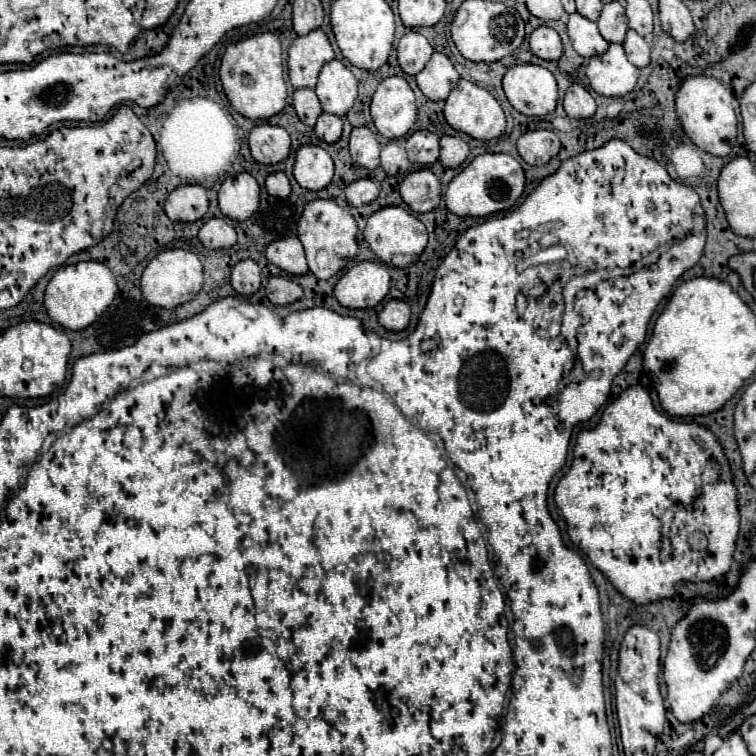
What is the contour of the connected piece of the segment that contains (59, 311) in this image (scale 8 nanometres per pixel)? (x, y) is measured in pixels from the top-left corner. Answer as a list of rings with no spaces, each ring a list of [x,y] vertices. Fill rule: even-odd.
[[[78,262],[60,268],[46,286],[44,306],[48,316],[68,330],[88,328],[116,298],[118,286],[112,270],[100,262]]]

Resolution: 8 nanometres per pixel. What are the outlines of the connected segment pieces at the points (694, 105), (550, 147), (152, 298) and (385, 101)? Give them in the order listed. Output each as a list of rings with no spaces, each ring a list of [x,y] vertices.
[[[712,76],[684,78],[676,94],[676,114],[688,134],[688,138],[704,152],[712,156],[726,156],[736,144],[736,112],[732,106],[732,92]]]
[[[532,130],[518,138],[518,154],[530,166],[548,164],[560,150],[560,138],[552,130]]]
[[[164,250],[144,268],[140,288],[148,304],[172,310],[196,298],[196,294],[202,290],[202,262],[190,250]]]
[[[390,76],[378,84],[370,114],[376,130],[384,138],[396,140],[406,136],[416,122],[416,112],[414,92],[402,76]]]

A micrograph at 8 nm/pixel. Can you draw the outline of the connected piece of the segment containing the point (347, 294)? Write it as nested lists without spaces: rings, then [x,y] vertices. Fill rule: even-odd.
[[[358,262],[336,284],[334,296],[346,308],[374,308],[390,290],[390,274],[380,262]]]

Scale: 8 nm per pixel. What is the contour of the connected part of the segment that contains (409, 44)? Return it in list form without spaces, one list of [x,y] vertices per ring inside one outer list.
[[[408,32],[398,42],[398,64],[406,74],[414,76],[426,66],[432,52],[434,48],[422,34]]]

